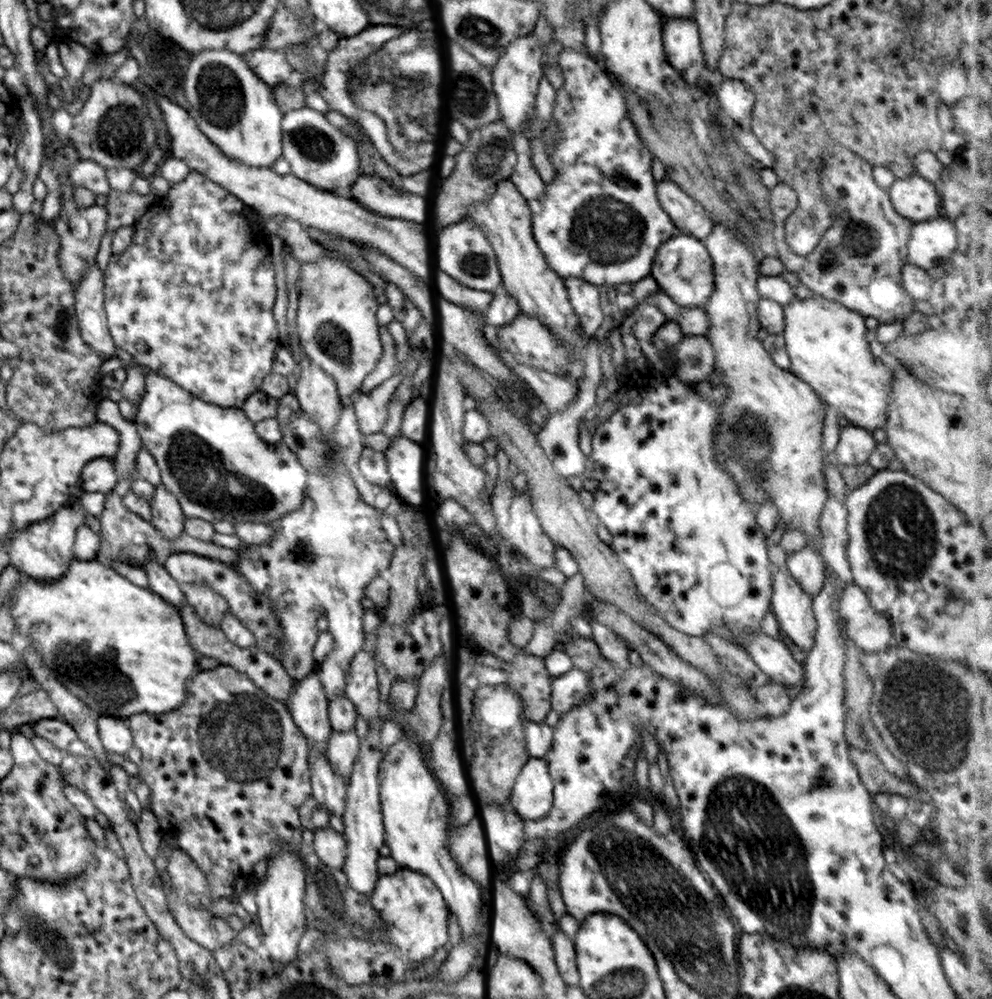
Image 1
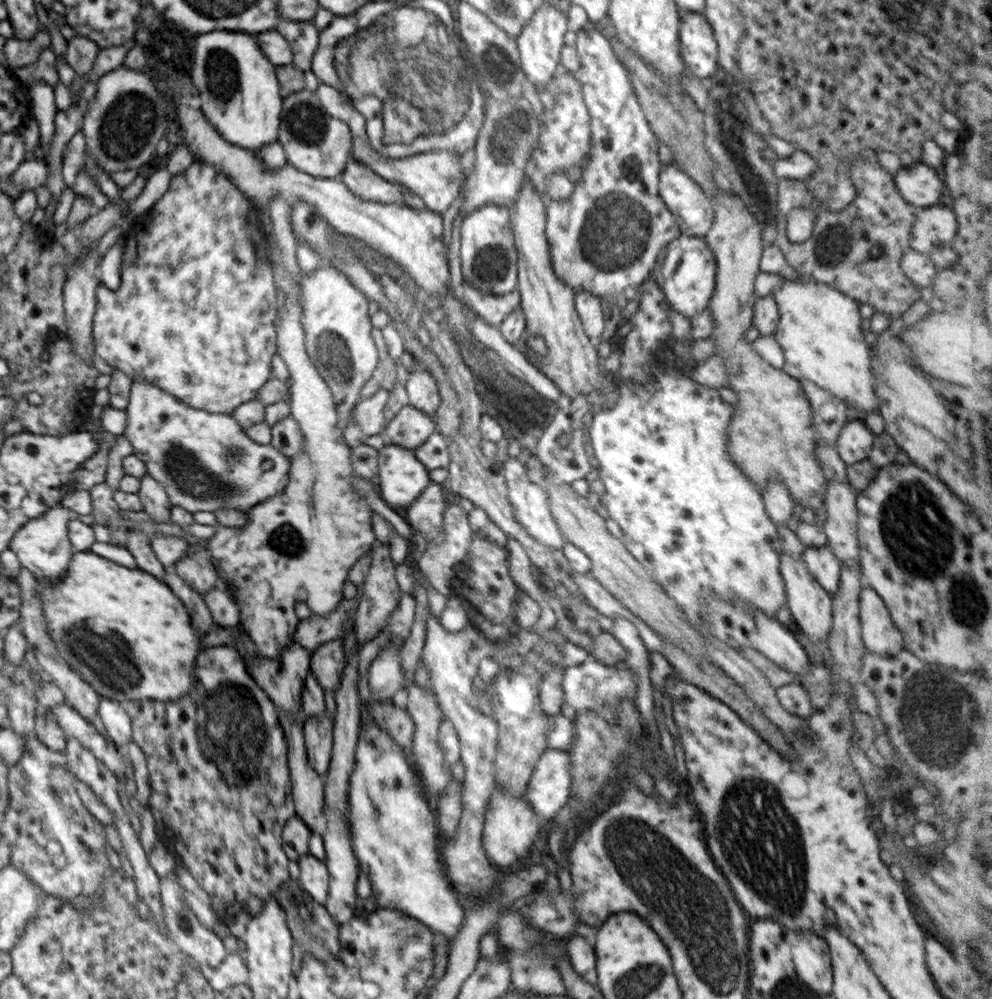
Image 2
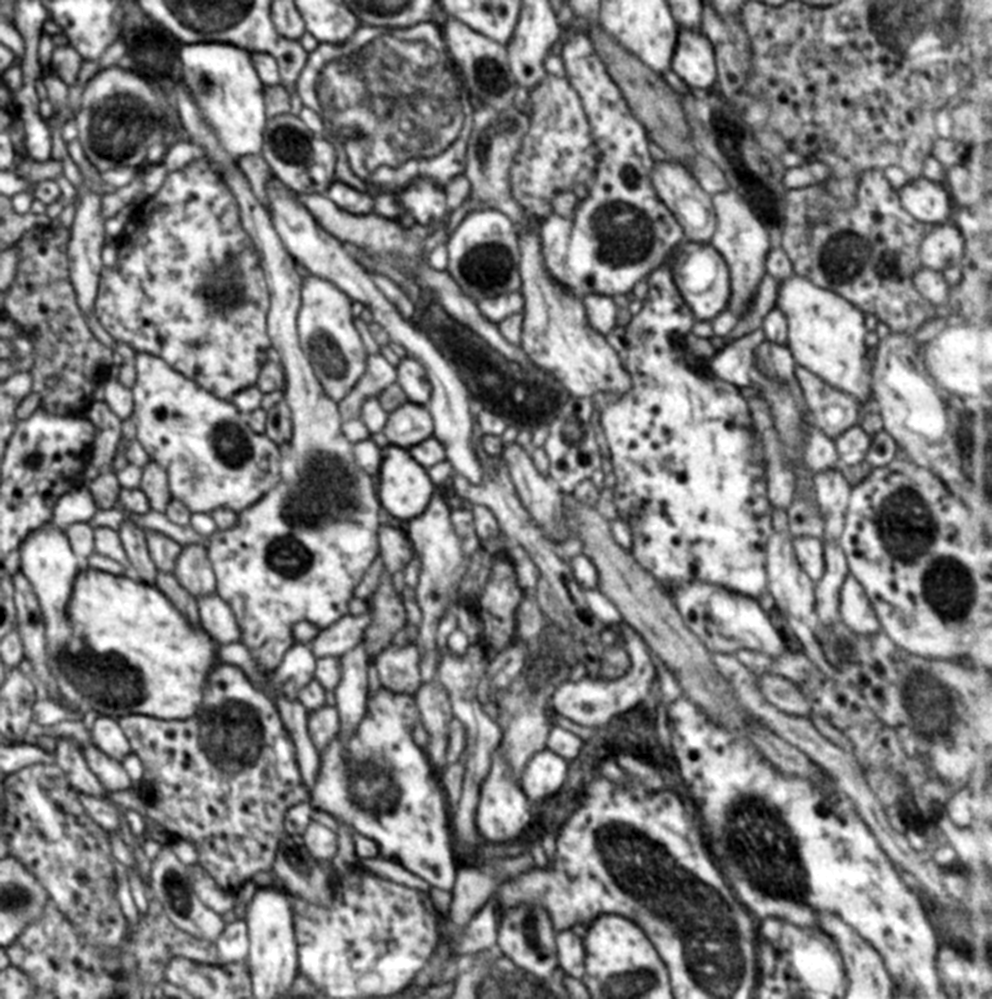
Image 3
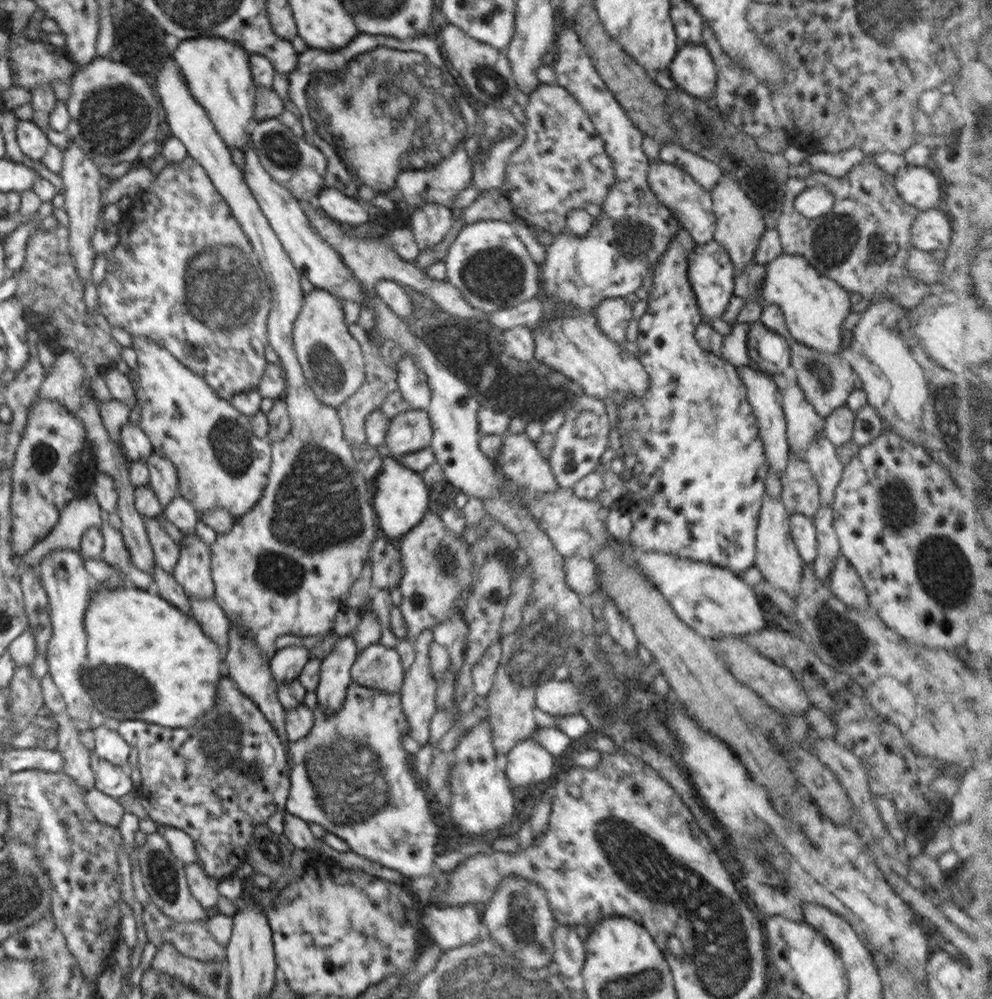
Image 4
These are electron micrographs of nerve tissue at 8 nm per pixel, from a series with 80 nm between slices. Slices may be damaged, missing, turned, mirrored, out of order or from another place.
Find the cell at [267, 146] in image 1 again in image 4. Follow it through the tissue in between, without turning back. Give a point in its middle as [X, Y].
[218, 74]

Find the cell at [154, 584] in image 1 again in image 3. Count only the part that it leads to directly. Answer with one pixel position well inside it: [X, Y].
[134, 541]

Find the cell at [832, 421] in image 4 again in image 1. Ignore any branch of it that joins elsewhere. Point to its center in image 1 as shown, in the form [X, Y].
[855, 444]

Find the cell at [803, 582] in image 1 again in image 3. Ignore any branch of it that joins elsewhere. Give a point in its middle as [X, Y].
[809, 551]

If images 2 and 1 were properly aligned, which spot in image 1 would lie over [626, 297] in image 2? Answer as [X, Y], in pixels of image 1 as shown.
[624, 293]

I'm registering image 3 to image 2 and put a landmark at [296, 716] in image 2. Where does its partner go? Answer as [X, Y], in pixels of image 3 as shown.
[302, 720]

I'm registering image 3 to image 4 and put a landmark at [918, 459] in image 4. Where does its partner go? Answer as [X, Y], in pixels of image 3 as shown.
[930, 479]

